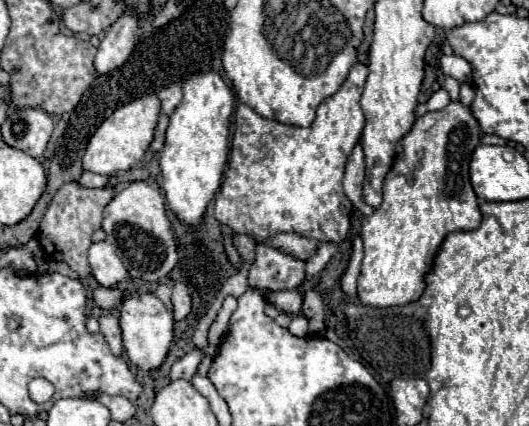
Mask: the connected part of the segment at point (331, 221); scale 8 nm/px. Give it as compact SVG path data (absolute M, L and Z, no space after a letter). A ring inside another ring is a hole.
M355 63L353 69L349 71L349 77L341 85L341 89L327 97L319 109L317 117L309 127L295 127L295 125L285 125L273 119L265 119L257 115L251 107L239 105L237 115L235 115L235 133L231 141L231 155L229 155L229 165L225 171L221 191L215 199L215 217L219 223L229 225L235 233L247 233L253 235L259 245L257 245L257 255L253 261L253 269L249 271L249 285L255 289L291 289L299 285L303 279L303 269L305 263L287 257L279 253L277 249L271 249L267 245L261 245L265 237L275 235L275 233L297 233L305 237L313 237L319 241L335 241L341 243L351 227L351 201L343 193L343 173L345 165L349 159L349 153L353 147L359 143L363 125L365 125L365 115L359 105L361 101L361 89L365 87L365 77L369 75L367 65Z

